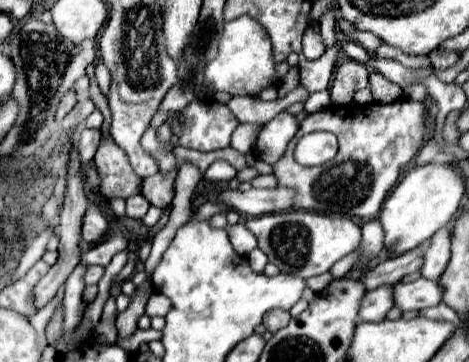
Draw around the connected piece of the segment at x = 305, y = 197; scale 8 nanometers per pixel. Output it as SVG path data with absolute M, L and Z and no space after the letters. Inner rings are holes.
M399 99L393 103L369 103L367 107L351 103L345 107L327 107L323 111L311 113L303 119L299 125L297 135L291 139L285 155L273 165L273 175L279 179L279 185L295 189L295 203L293 209L307 209L307 211L319 211L323 215L339 215L339 217L361 217L361 219L375 219L381 211L383 199L387 193L393 189L397 183L397 177L401 173L401 167L405 167L415 153L423 145L425 137L425 121L427 121L427 105L421 101L409 101L409 99ZM311 131L331 131L339 139L339 151L337 155L317 167L303 167L293 159L293 149L297 141Z

